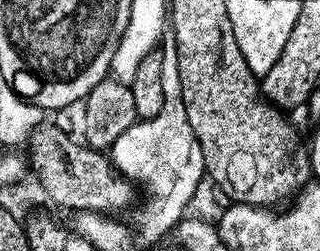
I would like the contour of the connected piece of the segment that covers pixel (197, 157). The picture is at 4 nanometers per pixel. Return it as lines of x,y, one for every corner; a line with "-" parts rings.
174,39
162,41
157,75
163,89
161,110
157,110
152,120
140,119
126,136
118,136
109,149
109,155
112,162
120,168
120,173
130,172
135,180
143,176
143,180
151,184
151,176
159,176
159,180
163,180
162,188
194,188
198,193
205,180
207,167
201,146
193,134
193,126
189,126
189,114
185,114

